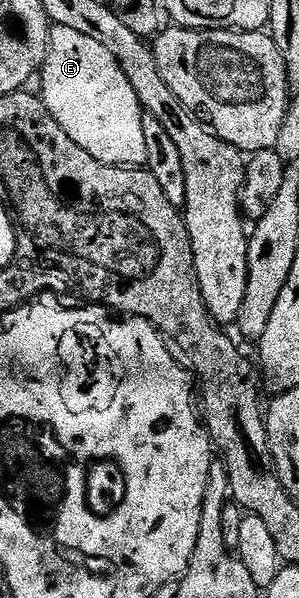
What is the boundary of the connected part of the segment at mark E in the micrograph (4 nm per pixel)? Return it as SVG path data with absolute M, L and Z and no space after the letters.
M53 25L49 31L49 50L39 73L40 81L40 98L59 127L63 127L63 131L67 131L87 155L108 165L145 165L147 143L143 139L145 113L141 101L123 67L103 43L71 27Z

